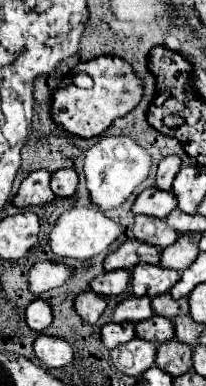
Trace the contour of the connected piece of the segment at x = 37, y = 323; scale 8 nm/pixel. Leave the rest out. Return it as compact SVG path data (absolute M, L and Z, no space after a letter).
M37 297L37 299L33 299L31 303L29 303L29 307L27 307L27 325L33 329L33 331L43 331L45 327L49 327L51 325L51 321L53 321L53 311L51 311L51 305L45 301L45 299L41 299L41 297Z

